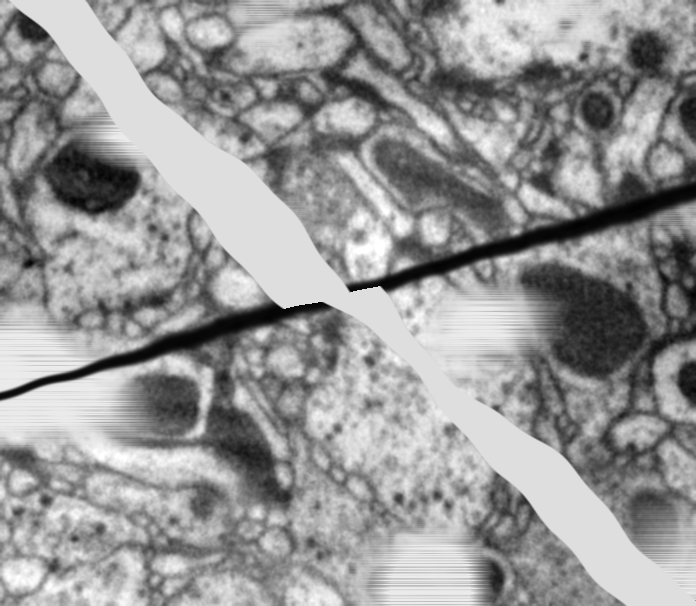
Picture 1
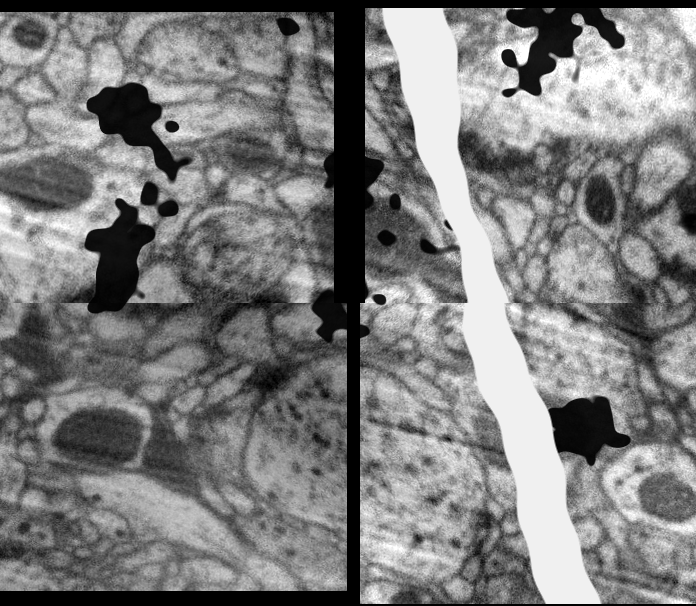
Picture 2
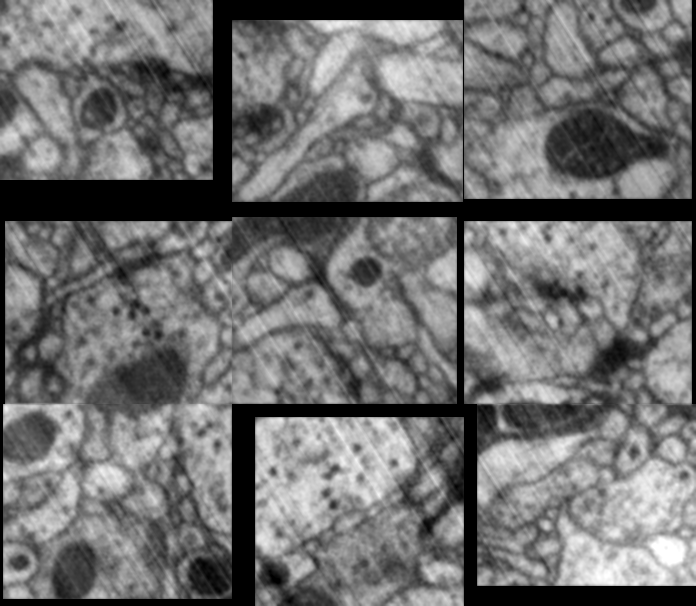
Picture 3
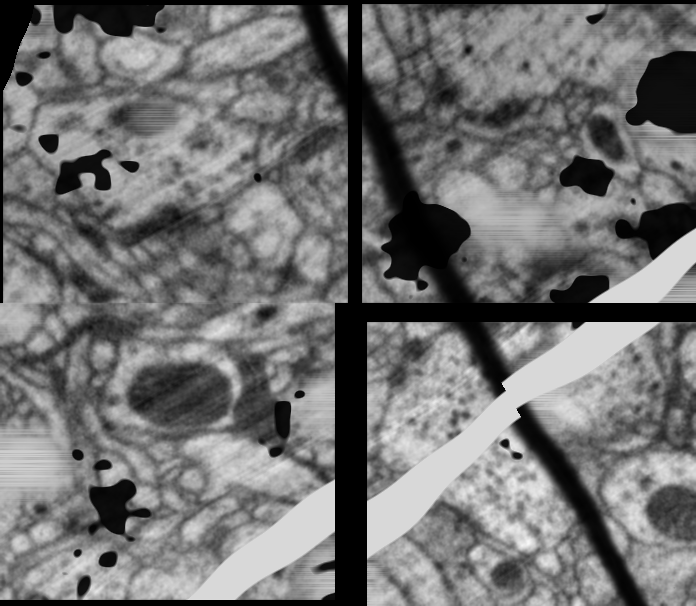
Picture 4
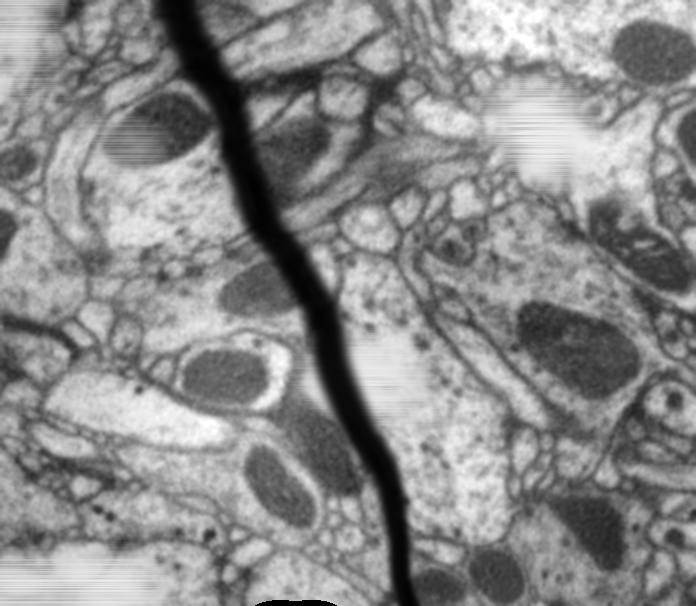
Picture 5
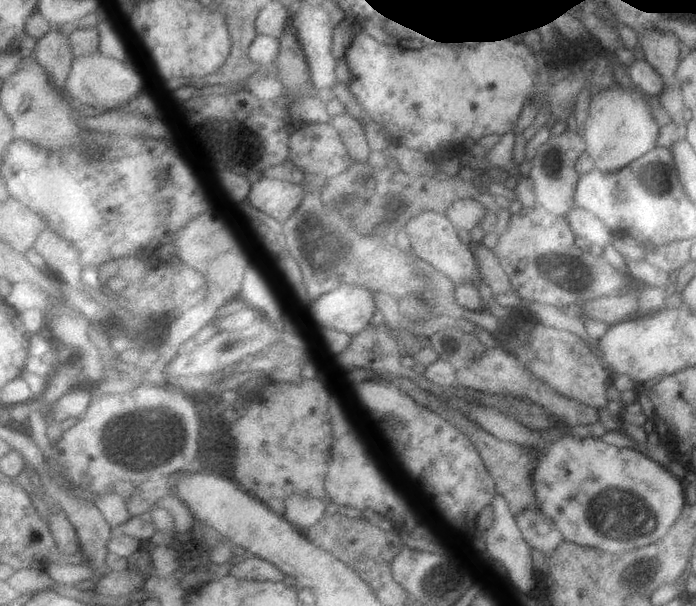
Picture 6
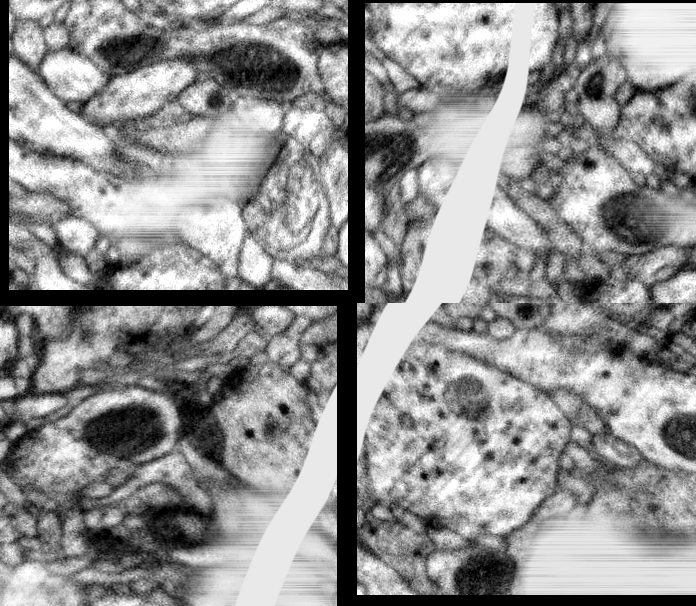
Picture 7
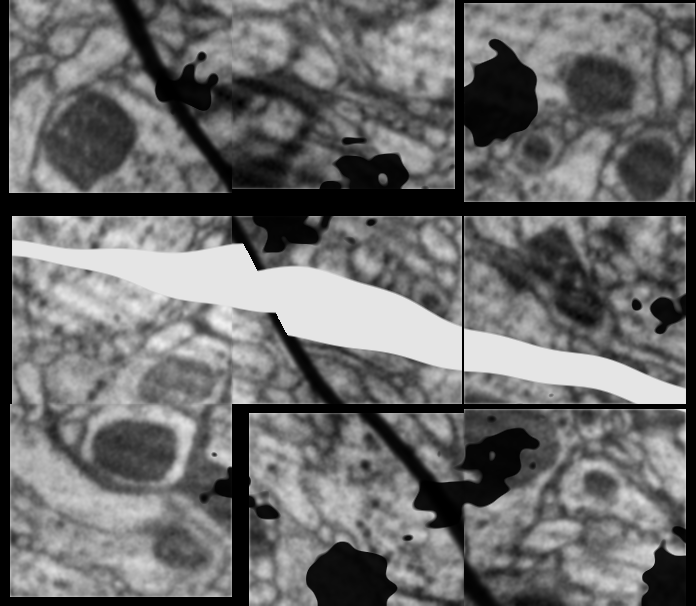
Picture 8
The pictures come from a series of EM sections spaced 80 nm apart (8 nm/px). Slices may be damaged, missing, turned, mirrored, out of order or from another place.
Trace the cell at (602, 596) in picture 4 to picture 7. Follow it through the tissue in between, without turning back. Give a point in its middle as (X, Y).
(650, 503)

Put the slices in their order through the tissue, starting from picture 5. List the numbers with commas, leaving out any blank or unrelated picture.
5, 8, 1, 3, 2, 4, 6, 7

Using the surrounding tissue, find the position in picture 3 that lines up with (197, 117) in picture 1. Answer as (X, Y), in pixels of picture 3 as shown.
(521, 127)

